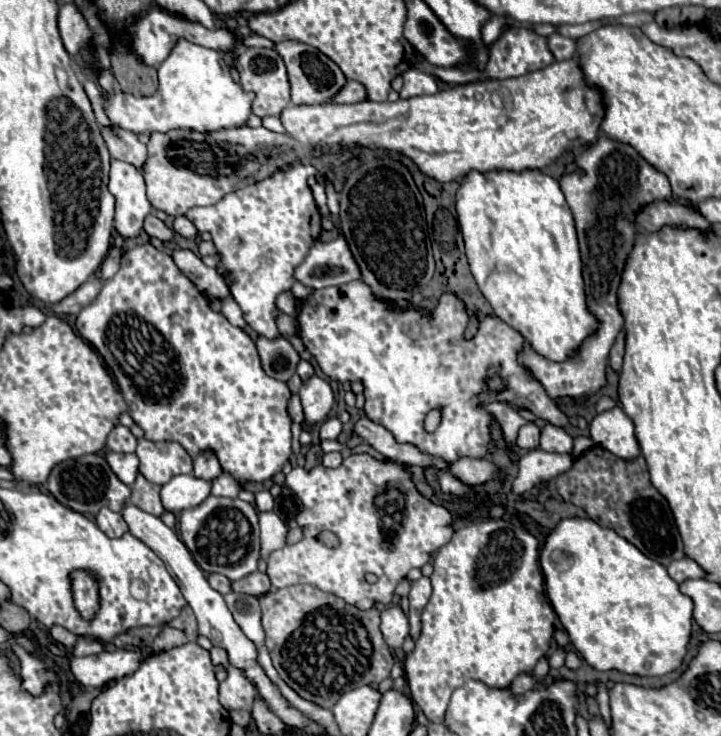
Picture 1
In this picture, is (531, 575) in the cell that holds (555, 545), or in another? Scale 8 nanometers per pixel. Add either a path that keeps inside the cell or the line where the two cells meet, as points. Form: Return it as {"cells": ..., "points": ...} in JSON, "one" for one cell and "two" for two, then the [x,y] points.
{"cells":"two","points":[[542,545],[539,552],[539,564],[544,576],[546,595],[556,612],[558,623]]}

